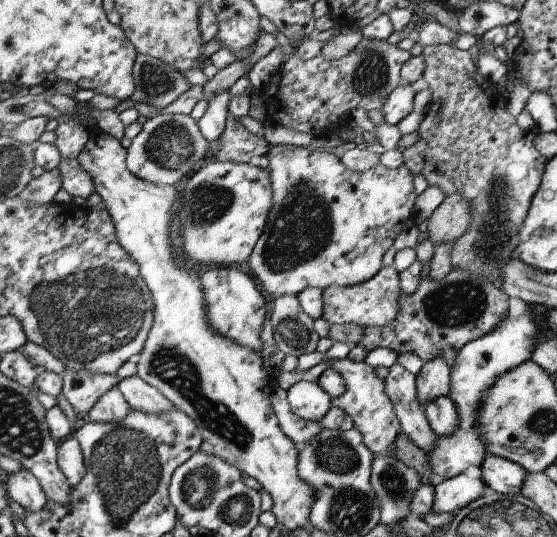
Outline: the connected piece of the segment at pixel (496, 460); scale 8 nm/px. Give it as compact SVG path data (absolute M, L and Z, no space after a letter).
M485 455L480 464L482 479L495 493L517 494L528 473L520 464L497 455Z

